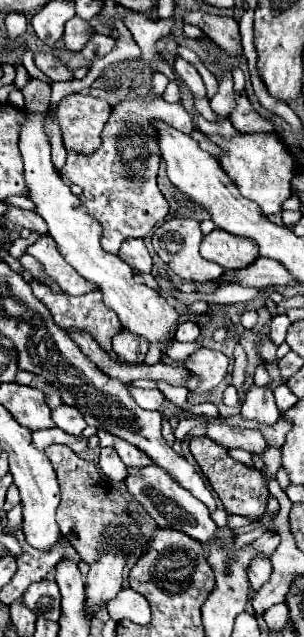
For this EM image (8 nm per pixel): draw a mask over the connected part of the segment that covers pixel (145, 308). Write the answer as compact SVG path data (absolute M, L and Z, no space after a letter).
M24 110L24 120L20 126L20 142L18 142L26 168L28 198L34 202L34 212L38 212L46 220L48 234L58 244L58 250L66 258L66 262L72 264L80 276L98 284L100 292L104 294L104 304L118 314L122 326L138 332L148 342L166 338L164 340L164 348L166 348L174 340L176 320L180 314L156 290L148 288L146 284L134 282L132 268L126 266L126 262L122 262L116 254L110 254L100 246L102 228L98 226L98 222L94 222L94 218L82 206L80 198L70 192L68 184L62 182L62 176L52 166L50 140L44 128L44 120L46 120L46 112Z

